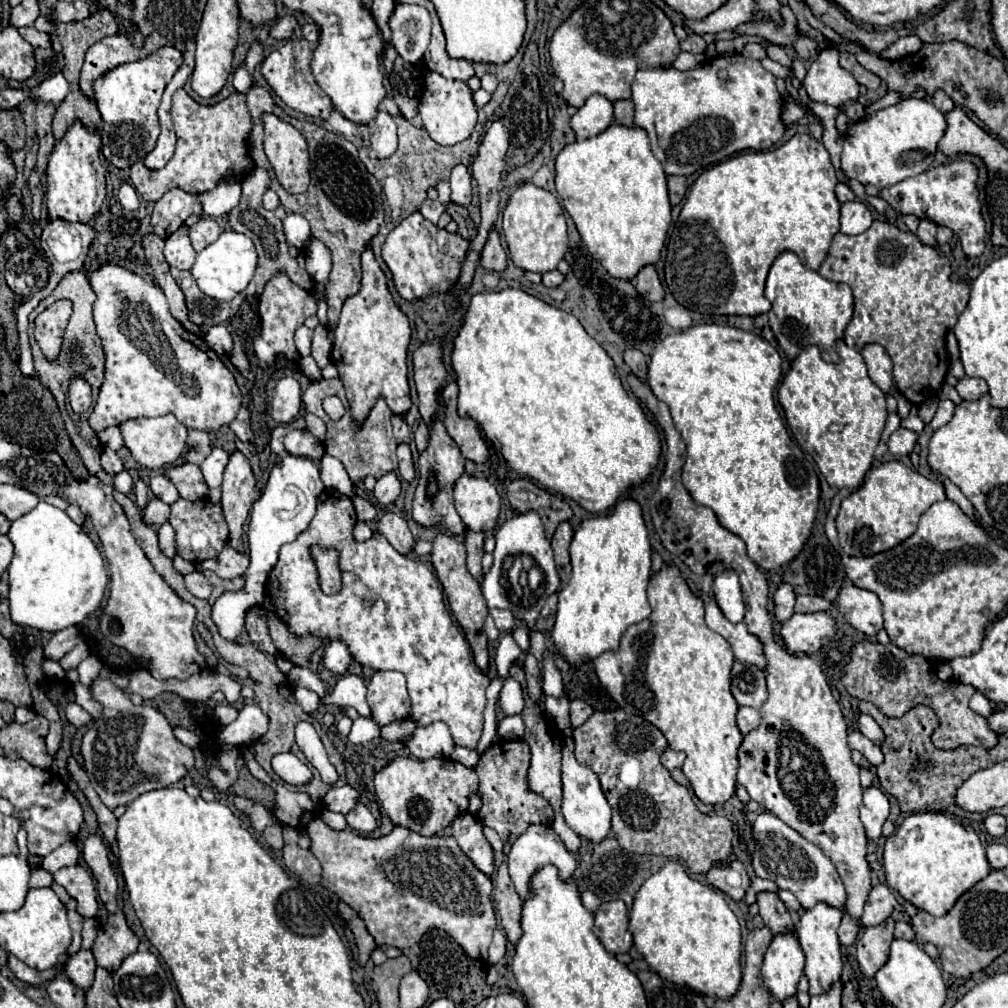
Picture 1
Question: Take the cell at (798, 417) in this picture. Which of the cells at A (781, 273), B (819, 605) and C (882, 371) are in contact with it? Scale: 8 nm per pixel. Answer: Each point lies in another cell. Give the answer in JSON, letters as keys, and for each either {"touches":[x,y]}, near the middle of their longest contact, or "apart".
{"A":{"touches":[820,353]},"B":"apart","C":{"touches":[869,375]}}

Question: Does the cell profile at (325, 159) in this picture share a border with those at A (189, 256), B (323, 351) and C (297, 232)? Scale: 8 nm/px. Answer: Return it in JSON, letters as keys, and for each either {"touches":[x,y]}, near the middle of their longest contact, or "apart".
{"A":"apart","B":{"touches":[326,311]},"C":{"touches":[305,219]}}

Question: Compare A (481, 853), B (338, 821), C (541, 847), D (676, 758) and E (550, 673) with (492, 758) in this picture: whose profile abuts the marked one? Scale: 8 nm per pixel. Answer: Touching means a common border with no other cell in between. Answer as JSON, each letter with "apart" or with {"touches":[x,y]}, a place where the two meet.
{"A":{"touches":[479,820]},"B":"apart","C":{"touches":[525,831]},"D":"apart","E":"apart"}

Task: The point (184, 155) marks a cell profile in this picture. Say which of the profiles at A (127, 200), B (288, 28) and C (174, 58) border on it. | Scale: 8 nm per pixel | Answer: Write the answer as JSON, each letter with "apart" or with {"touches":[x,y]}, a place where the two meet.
{"A":{"touches":[134,188]},"B":"apart","C":{"touches":[135,161]}}

